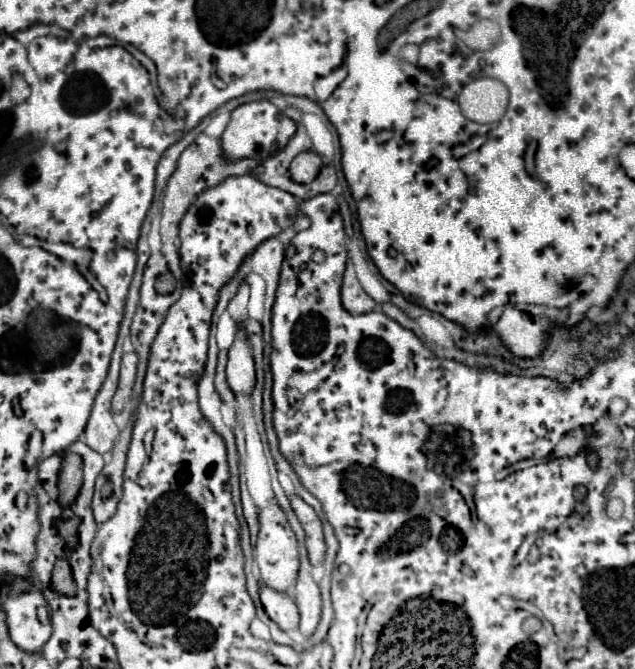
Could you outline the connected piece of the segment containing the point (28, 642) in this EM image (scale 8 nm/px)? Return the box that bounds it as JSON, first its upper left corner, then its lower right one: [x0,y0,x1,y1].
[3,588,51,652]

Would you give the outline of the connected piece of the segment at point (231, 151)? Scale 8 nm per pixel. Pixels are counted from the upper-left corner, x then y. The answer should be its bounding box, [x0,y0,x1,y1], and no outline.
[221,100,297,160]

